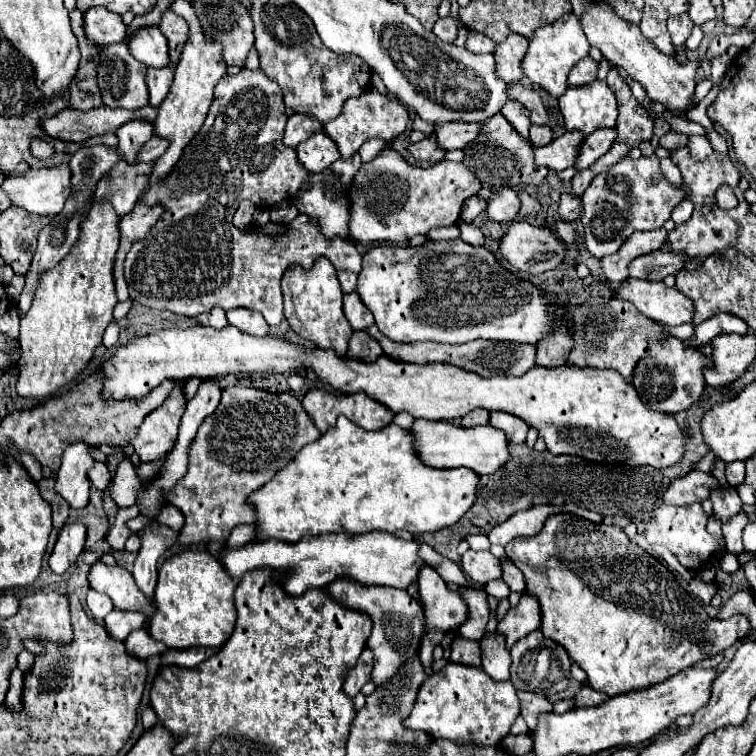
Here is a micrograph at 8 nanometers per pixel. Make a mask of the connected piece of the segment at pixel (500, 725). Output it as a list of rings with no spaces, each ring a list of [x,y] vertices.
[[[449,661],[443,671],[429,675],[421,683],[415,705],[403,725],[457,743],[497,745],[509,733],[517,715],[519,699],[513,683],[493,683],[481,667],[461,667],[459,663]]]

